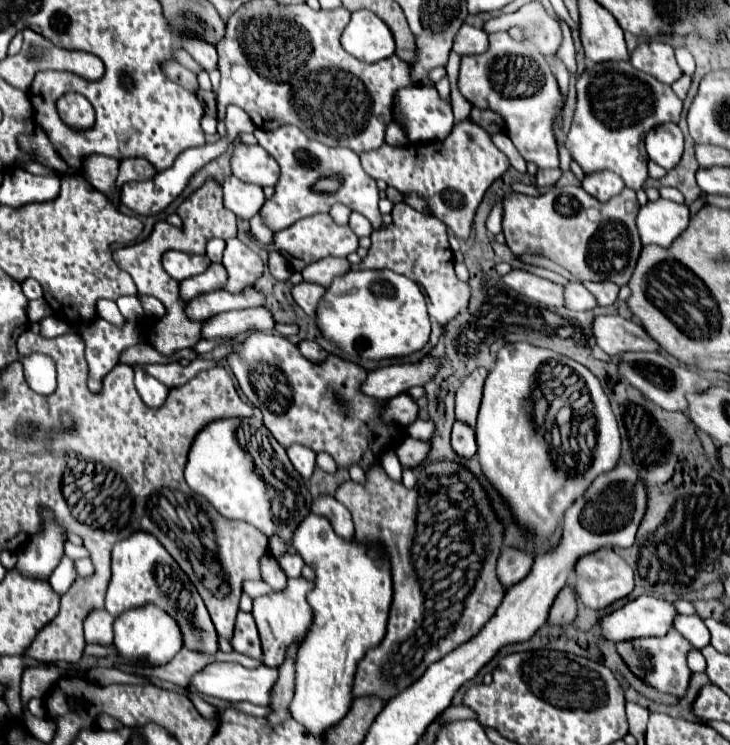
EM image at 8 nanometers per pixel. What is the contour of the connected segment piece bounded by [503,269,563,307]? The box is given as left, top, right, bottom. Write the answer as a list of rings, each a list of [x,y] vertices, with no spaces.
[[[513,269],[511,273],[507,273],[503,277],[503,281],[517,293],[521,293],[537,303],[543,303],[547,307],[563,305],[563,285],[551,283],[547,279],[541,279],[537,275],[531,275],[531,273],[525,273],[519,269]]]

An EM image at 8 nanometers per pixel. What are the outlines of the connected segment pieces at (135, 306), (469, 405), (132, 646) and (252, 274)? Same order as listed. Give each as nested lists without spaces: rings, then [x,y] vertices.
[[[127,295],[127,297],[119,297],[117,299],[117,307],[121,311],[121,315],[125,319],[137,319],[137,317],[143,317],[143,307],[141,307],[141,301],[137,295]]]
[[[479,367],[475,369],[457,389],[457,397],[455,397],[455,415],[459,421],[475,425],[477,419],[477,411],[479,411],[479,403],[481,403],[481,391],[483,391],[483,383],[487,377],[487,369]]]
[[[145,605],[145,607],[129,609],[115,619],[113,645],[117,647],[121,657],[147,661],[153,665],[165,665],[183,649],[183,635],[179,631],[179,625],[169,613],[165,613],[157,605]]]
[[[239,239],[227,241],[223,253],[223,267],[227,269],[227,283],[223,285],[223,289],[233,295],[243,293],[247,287],[255,285],[257,279],[263,275],[261,257]]]

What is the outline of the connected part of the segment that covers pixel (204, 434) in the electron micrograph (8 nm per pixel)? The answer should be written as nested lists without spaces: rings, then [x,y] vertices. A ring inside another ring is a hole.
[[[215,419],[195,435],[185,467],[187,485],[195,493],[203,495],[221,515],[247,521],[267,537],[279,535],[285,543],[291,543],[295,529],[309,513],[309,489],[305,487],[303,477],[291,465],[285,449],[275,441],[261,421],[255,421],[255,429],[261,431],[253,433],[253,445],[245,445],[245,451],[237,441],[239,425],[241,419]]]

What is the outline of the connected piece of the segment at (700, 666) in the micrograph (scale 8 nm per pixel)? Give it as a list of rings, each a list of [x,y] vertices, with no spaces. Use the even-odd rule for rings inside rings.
[[[691,651],[691,655],[687,655],[687,663],[689,663],[689,669],[693,673],[703,673],[705,671],[705,659],[699,651]]]

